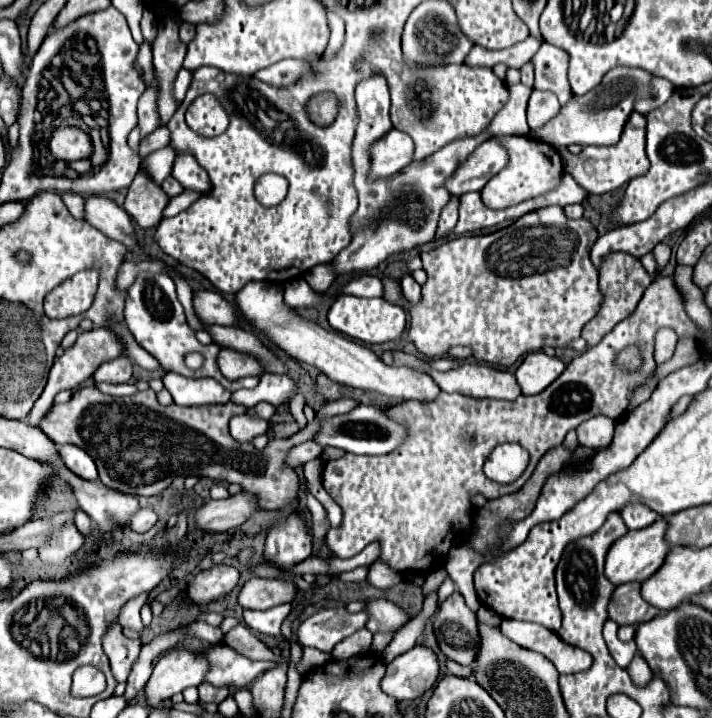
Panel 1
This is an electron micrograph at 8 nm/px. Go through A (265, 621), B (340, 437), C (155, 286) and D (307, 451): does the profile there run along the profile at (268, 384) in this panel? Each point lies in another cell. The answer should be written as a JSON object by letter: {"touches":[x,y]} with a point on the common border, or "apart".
{"A":"apart","B":"apart","C":{"touches":[247,388]},"D":"apart"}

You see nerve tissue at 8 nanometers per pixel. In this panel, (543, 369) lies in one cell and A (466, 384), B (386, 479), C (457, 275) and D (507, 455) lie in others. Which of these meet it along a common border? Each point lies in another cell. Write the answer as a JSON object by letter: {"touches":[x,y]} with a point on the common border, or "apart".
{"A":{"touches":[517,383]},"B":{"touches":[547,386]},"C":{"touches":[532,351]},"D":"apart"}

